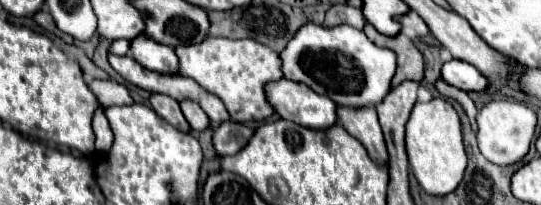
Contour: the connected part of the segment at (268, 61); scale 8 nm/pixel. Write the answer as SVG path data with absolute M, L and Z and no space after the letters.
M207 36L201 44L177 46L179 58L179 74L191 76L199 86L217 94L227 106L231 120L235 122L263 122L271 118L275 112L271 110L263 86L271 80L283 78L279 54L271 48L245 38L245 40L227 40L227 38L211 38Z

